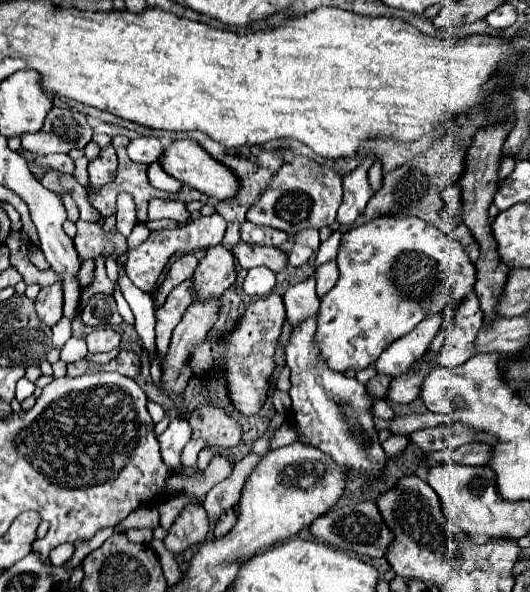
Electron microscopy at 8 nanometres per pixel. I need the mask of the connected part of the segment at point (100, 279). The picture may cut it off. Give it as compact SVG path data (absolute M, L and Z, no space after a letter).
M95 258L93 276L95 276L93 282L89 286L83 286L83 302L79 302L79 310L83 310L83 304L87 304L87 300L97 292L113 294L113 282L109 280L109 276L105 272L105 258Z

